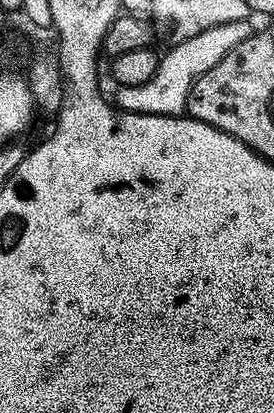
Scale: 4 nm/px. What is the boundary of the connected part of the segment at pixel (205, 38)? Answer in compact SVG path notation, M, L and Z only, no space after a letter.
M250 21L231 22L225 26L214 26L212 30L198 34L196 38L186 38L177 44L173 50L169 51L159 66L159 72L154 74L145 84L136 86L119 86L118 109L128 110L134 114L170 114L179 116L187 109L189 92L193 84L209 68L213 68L233 48L237 48L253 33Z

